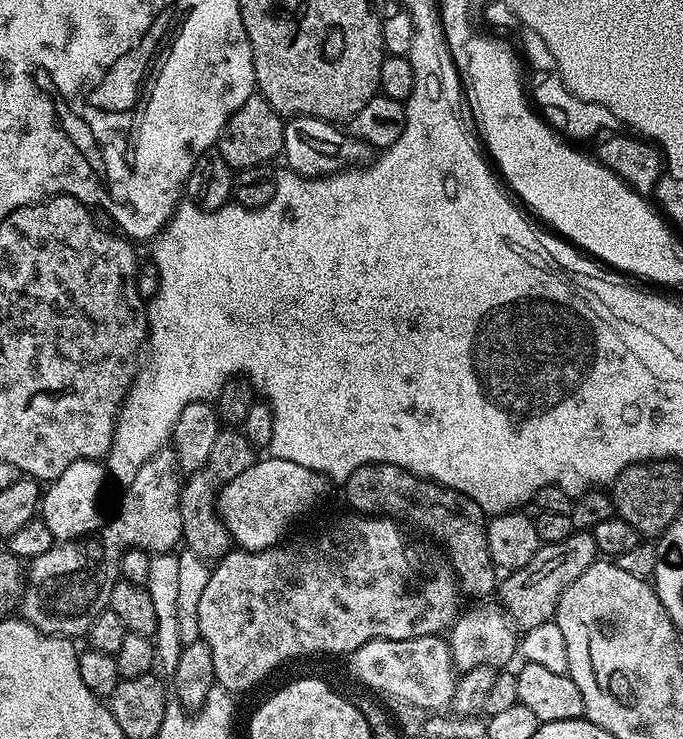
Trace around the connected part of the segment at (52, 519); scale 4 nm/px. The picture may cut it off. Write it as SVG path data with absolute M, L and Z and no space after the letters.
M93 460L70 462L70 466L66 466L66 470L62 470L62 474L58 474L58 478L51 481L43 489L39 515L44 520L46 526L50 528L50 532L56 542L76 542L79 541L79 536L88 536L96 527L96 531L101 527L100 491L104 488L104 472L106 476L105 465L104 468L102 465L103 463Z

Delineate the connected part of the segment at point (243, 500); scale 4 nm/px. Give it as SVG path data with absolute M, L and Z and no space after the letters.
M275 458L257 459L256 463L227 481L222 488L222 515L233 541L249 552L263 552L277 547L288 532L288 527L299 516L304 516L320 500L325 477L319 471L298 466L296 460Z

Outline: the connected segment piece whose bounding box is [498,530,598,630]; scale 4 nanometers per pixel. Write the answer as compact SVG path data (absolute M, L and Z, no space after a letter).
M573 530L570 538L562 538L562 542L541 543L534 558L530 558L526 566L509 571L505 575L508 577L499 581L499 603L503 604L505 612L512 617L517 629L542 626L542 622L555 617L556 607L566 589L578 582L578 578L582 578L582 574L586 574L588 567L596 563L597 559L596 543L588 530Z

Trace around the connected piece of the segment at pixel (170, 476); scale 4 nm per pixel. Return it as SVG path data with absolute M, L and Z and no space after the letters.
M161 447L152 457L136 468L134 482L123 489L120 496L120 509L112 521L105 523L104 556L112 562L119 561L122 553L130 548L142 548L149 554L171 552L184 539L182 530L182 510L180 509L180 489L182 473L177 467L171 447Z

